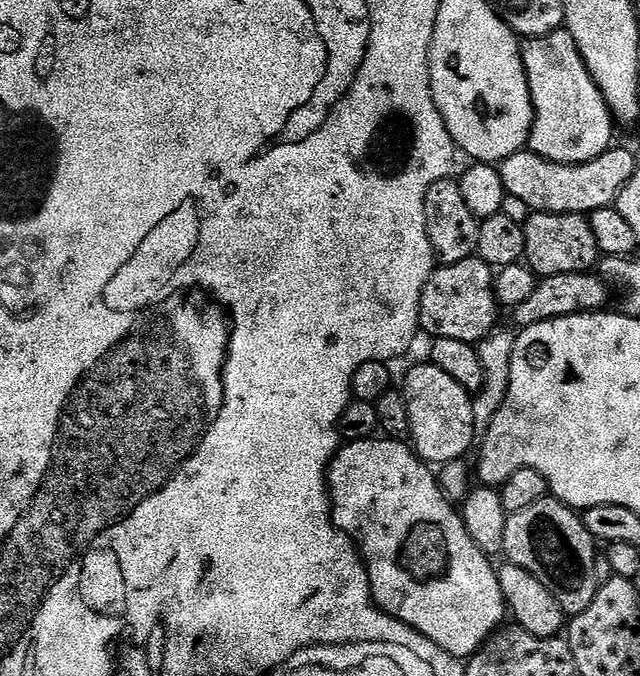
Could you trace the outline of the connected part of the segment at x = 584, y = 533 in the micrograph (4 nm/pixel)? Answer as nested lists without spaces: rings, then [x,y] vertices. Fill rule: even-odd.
[[[545,498],[509,515],[506,522],[506,538],[503,555],[507,563],[530,570],[550,594],[562,606],[565,617],[582,614],[594,602],[597,582],[594,578],[594,560],[598,553],[598,541],[590,534],[577,509],[555,498]]]

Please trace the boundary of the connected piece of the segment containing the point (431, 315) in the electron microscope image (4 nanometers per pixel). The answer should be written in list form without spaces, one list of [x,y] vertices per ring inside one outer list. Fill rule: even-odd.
[[[479,258],[437,267],[422,290],[420,326],[425,333],[429,332],[429,337],[437,340],[458,338],[458,342],[479,345],[497,331],[496,319],[500,315],[502,309],[496,302],[494,269]]]

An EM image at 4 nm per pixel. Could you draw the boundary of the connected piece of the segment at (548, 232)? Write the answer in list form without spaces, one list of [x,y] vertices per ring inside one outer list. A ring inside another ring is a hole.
[[[532,212],[524,224],[526,234],[526,250],[524,260],[537,277],[543,278],[554,274],[578,274],[592,272],[597,267],[602,253],[598,246],[598,238],[594,238],[594,230],[590,226],[588,216],[584,214],[554,214],[553,212]]]

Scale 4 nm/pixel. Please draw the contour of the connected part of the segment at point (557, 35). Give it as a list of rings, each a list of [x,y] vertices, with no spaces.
[[[566,30],[551,32],[548,36],[533,36],[522,44],[524,53],[524,69],[528,75],[528,85],[532,91],[532,134],[531,151],[545,156],[559,164],[585,164],[598,158],[603,152],[613,147],[612,124],[614,117],[604,101],[604,95],[598,90],[594,78],[588,72],[586,62],[578,50],[578,42]]]

